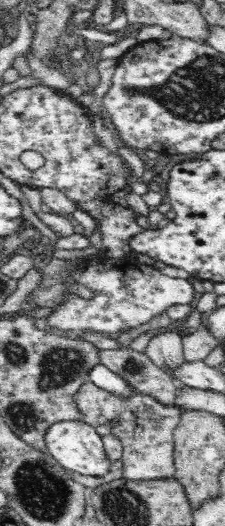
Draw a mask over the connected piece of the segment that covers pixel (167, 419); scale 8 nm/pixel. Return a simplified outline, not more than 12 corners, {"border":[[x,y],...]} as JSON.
{"border":[[80,384],[79,420],[122,446],[122,475],[175,475],[181,408]]}

